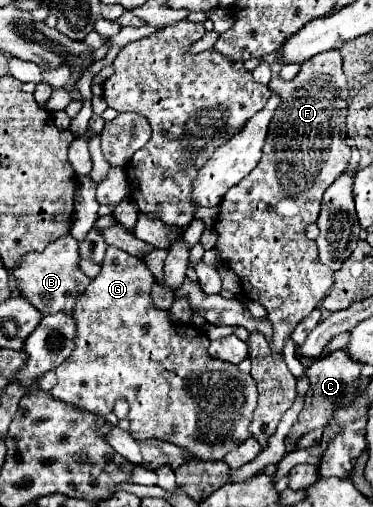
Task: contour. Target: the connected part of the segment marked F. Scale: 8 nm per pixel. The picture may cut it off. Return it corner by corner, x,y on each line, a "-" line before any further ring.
328,51
328,53
316,55
316,57
308,59
306,63
302,63
302,69
300,69
300,73
296,75
296,79
292,79
292,81
272,79
272,81
268,83
268,87
270,87
272,91
276,91
276,93
282,97
282,103
278,105
276,117
272,119
272,125
270,125
270,129
268,129
268,137
266,137
266,143
264,143
264,149
262,149
262,159
260,159
260,163
250,171
248,177
244,177
238,185
234,185
232,189
228,189
228,193
226,193
224,199
222,199
220,215
218,215
218,219
216,219
214,231
218,233
216,249
218,249
218,253
220,253
222,261
224,261
224,265
230,267
230,269
240,277
244,295
246,295
248,299
260,303
260,305
264,305
266,311
268,311
266,317
268,317
268,321
272,323
272,329
274,329
272,341
270,341
270,349
272,349
274,353
282,353
282,349
284,349
284,345
286,345
286,339
292,335
294,327
296,327
314,307
318,307
318,303
328,295
328,289
330,289
330,285
332,285
332,271
330,271
326,265
320,263
320,259
318,259
318,247
316,247
314,241
310,241
310,239
306,237
306,227
308,227
310,223
316,223
318,213
320,213
320,203
322,203
324,191
336,181
336,177
348,167
348,161
350,161
350,147
348,147
346,141
344,141
344,139
346,139
346,105
348,105
346,99
348,99
348,81
346,81
346,75
342,73
342,55
340,55
340,51

